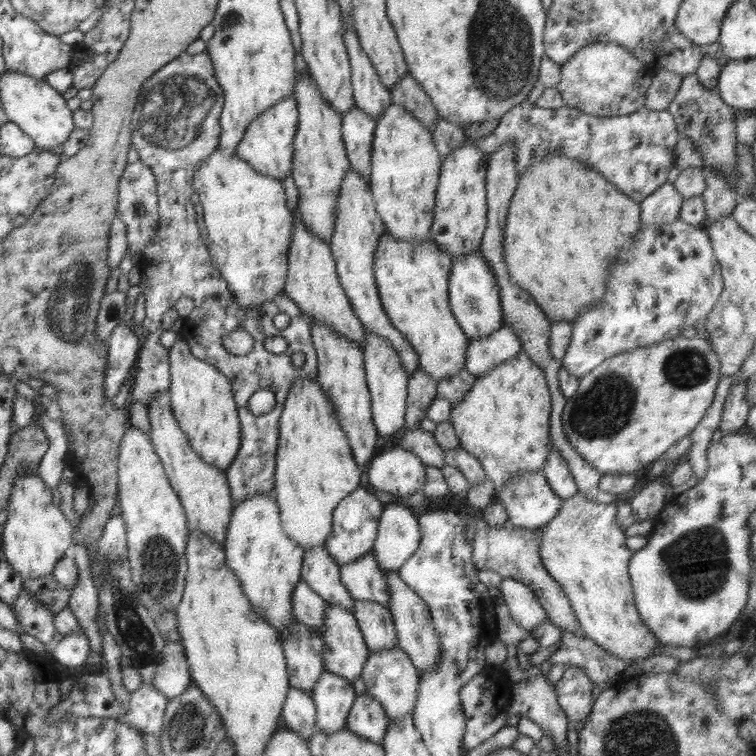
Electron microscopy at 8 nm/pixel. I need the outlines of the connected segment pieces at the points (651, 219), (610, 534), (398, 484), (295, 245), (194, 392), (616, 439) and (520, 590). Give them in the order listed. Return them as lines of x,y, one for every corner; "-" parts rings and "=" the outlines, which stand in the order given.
667,181
650,196
639,202
641,222
646,225
662,225
679,217
684,197
=
578,491
574,496
563,499
560,511
556,513
554,519
534,531
540,534
542,540
540,541
542,564
567,596
584,635
594,640
608,653
641,665
647,658
660,654
658,648
664,644
656,640
656,636
646,628
646,624
640,620
640,614
635,610
634,592
627,567
634,552
625,546
625,531
620,529
616,521
617,505
617,502
594,503
585,493
=
396,446
372,457
367,479
371,488
409,497
424,485
426,470
418,456
=
300,209
293,210
292,243
288,249
288,274
284,291
288,298
300,308
301,313
309,321
332,327
335,332
358,344
363,350
364,328
352,309
346,291
340,285
336,274
336,263
330,245
316,237
300,219
=
178,338
169,349
170,400
172,414
187,434
191,448
208,464
226,472
240,447
240,420
231,383
218,368
191,353
186,340
=
675,337
669,340
664,340
655,346
647,348
638,348
634,351
622,352
611,356
604,360
603,364
600,364
597,368
594,368
588,375
579,378
579,387
576,393
567,399
562,411
562,426
565,438
571,445
571,448
578,453
582,459
586,460
588,464
591,464
597,471
603,474
612,473
614,474
632,474
637,470
654,462
660,456
665,454
671,447
672,444
679,442
684,436
691,433
696,425
700,422
706,410
712,404
714,394
716,392
719,379
722,377
720,373
720,362
718,356
714,353
713,347
708,342
707,337
=
506,578
499,589
512,619
530,634
535,632
542,621
547,618
547,614
538,602
534,591
522,582
510,578

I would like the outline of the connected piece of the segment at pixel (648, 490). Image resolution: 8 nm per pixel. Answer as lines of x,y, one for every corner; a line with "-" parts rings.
660,477
649,481
644,487
628,500
636,520
653,519
658,516
665,506
665,496
671,491
671,486
666,477

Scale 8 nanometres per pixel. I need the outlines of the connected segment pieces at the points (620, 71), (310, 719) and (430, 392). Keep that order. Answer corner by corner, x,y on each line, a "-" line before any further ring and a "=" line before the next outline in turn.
596,39
582,47
560,67
557,89
564,106
578,108
599,117
626,116
638,111
646,102
654,70
634,56
628,47
614,41
=
290,685
282,703
282,725
296,731
304,741
316,731
316,706
310,694
=
418,367
417,370
409,376
408,380
405,408
406,431
420,427
420,421
427,416
428,407
430,406
430,403
432,403
432,399
437,395
437,382
435,382
435,380
433,380
424,370
421,370
421,368

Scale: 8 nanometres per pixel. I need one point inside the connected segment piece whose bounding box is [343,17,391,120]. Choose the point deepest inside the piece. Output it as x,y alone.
369,94

